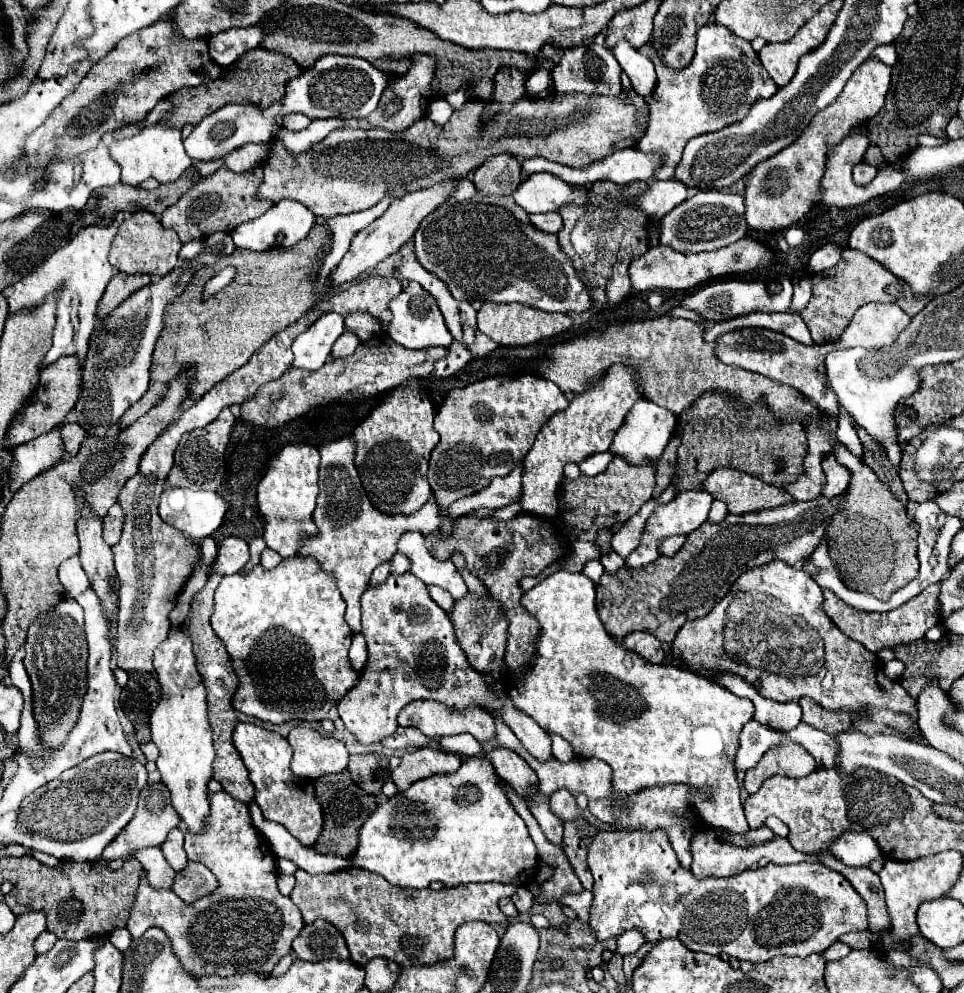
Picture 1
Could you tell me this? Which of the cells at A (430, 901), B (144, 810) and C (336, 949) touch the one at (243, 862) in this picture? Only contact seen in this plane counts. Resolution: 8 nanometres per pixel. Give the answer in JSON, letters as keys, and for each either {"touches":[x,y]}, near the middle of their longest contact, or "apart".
{"A":{"touches":[298,909]},"B":{"touches":[168,833]},"C":{"touches":[296,937]}}

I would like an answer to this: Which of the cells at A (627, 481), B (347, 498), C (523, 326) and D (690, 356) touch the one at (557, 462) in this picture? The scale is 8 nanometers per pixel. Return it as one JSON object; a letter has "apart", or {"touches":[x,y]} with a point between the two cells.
{"A":{"touches":[557,496]},"B":{"touches":[521,483]},"C":"apart","D":{"touches":[605,376]}}

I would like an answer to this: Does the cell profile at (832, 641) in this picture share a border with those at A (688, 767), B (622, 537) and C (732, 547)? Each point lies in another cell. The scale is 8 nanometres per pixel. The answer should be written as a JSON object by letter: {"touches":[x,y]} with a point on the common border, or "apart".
{"A":{"touches":[698,673]},"B":"apart","C":{"touches":[740,575]}}

